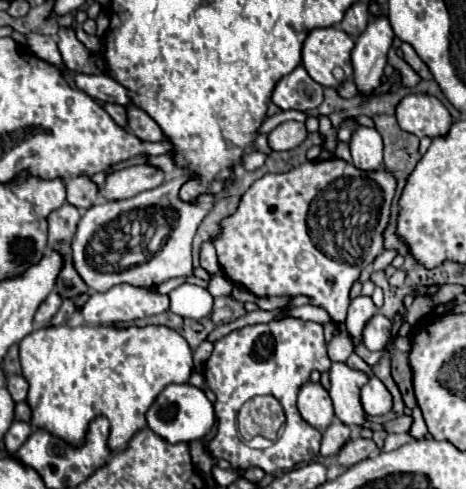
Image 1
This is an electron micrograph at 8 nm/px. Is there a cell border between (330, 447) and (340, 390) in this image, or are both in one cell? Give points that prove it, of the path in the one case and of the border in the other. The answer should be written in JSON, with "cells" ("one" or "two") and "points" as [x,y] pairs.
{"cells":"two","points":[[335,417],[339,418],[344,424],[347,424],[349,427],[353,429]]}

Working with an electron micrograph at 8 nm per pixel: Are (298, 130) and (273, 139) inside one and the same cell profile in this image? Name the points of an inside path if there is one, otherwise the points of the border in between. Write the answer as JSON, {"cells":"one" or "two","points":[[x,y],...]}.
{"cells":"one","points":[[284,129]]}

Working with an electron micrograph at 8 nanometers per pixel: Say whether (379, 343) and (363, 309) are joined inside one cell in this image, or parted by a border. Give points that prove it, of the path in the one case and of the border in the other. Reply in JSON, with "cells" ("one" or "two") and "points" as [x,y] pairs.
{"cells":"two","points":[[362,343],[362,334],[364,328],[366,327],[366,324],[372,319],[372,316],[374,316],[374,314],[377,314],[378,312]]}

